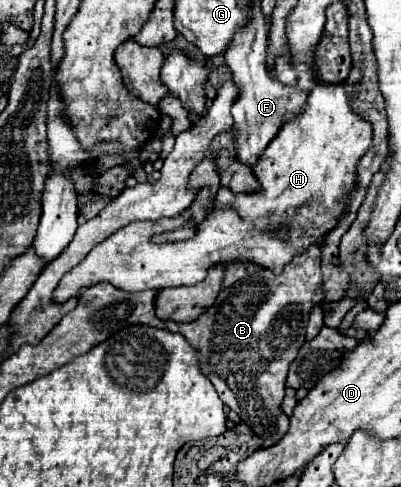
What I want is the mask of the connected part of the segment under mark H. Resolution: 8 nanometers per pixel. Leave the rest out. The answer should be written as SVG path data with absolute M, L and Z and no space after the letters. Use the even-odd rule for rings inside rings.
M317 82L317 86L315 86L315 88L313 88L313 90L309 92L309 96L307 96L307 102L305 102L305 108L303 108L303 110L301 110L301 112L299 112L299 114L297 114L295 118L291 118L291 120L287 120L287 122L285 122L285 124L281 126L281 130L277 132L277 136L275 136L275 138L273 138L273 140L269 142L269 146L267 146L267 148L265 148L265 152L261 154L261 158L259 158L259 164L257 164L257 166L253 168L253 172L255 172L255 176L259 178L259 184L261 184L261 192L259 192L259 194L233 194L231 190L227 190L227 188L223 188L223 186L221 186L221 188L219 188L219 192L217 192L217 196L215 196L215 202L211 202L211 204L209 204L209 200L207 200L207 192L203 190L203 192L201 192L201 200L199 200L199 196L197 196L197 198L195 198L195 202L193 202L193 204L189 206L189 210L185 210L185 212L183 212L183 214L181 214L179 218L171 218L171 220L169 220L169 218L165 218L165 220L159 220L159 222L135 222L135 224L131 224L131 226L125 226L123 230L119 230L119 232L115 232L115 234L113 234L111 238L107 238L107 240L103 240L101 244L97 244L97 246L95 246L95 248L93 248L93 250L91 250L91 252L87 254L87 258L85 258L85 260L83 260L83 262L81 262L79 266L75 266L75 270L71 270L71 272L69 272L69 274L67 274L67 276L65 276L65 278L63 278L61 282L59 282L59 286L57 286L57 290L55 290L55 302L65 302L65 300L69 300L71 296L79 296L79 294L81 294L81 288L89 288L89 286L93 286L93 284L97 284L97 282L111 282L113 286L117 286L117 288L121 288L121 290L127 290L127 292L139 292L139 290L151 290L151 288L155 288L155 290L159 290L159 288L171 288L171 286L191 286L191 284L197 284L197 282L201 282L201 280L203 280L203 278L207 276L207 268L209 268L209 266L213 266L213 264L227 264L227 262L233 262L233 260L243 260L243 258L247 258L247 260L251 260L251 262L257 262L257 264L261 264L261 266L265 266L265 268L269 268L269 270L273 270L275 274L279 274L279 272L283 270L283 266L285 266L285 262L289 262L289 260L291 260L291 258L293 258L293 256L295 256L297 252L303 252L303 250L305 250L307 246L309 246L309 242L311 242L311 240L319 244L319 242L321 242L321 238L323 238L323 234L325 234L327 230L331 230L331 228L335 226L335 222L337 222L337 218L339 218L339 216L343 214L343 210L345 210L345 204L343 204L343 202L345 202L345 200L343 200L345 196L343 196L343 194L349 194L349 192L351 192L351 190L355 188L355 166L357 166L357 162L359 162L359 158L361 158L361 156L363 156L363 154L365 154L365 152L367 152L367 150L371 148L371 130L373 130L373 126L371 126L371 122L367 122L367 120L365 120L363 116L359 116L359 114L357 114L357 112L353 110L353 106L351 106L351 96L347 94L347 88L349 88L349 86L347 86L347 82L339 82L339 84L325 84L325 82ZM309 204L315 204L315 206L317 206L317 210L299 210L299 208L303 208L303 206L309 206ZM189 214L193 214L193 216L195 216L195 222L199 222L199 220L201 220L201 222L197 224L197 226L199 226L199 230L197 230L197 234L195 234L195 238L191 238L191 240L183 240L183 242L171 242L171 244L153 244L153 242L149 240L149 238L151 238L153 234L159 234L159 232L165 232L165 230L173 230L175 226L181 226L181 222L183 222L183 220L185 220L185 218L187 218ZM283 224L287 224L287 226L289 226L289 232L291 232L291 238L289 238L289 242L281 242L279 238L275 238L275 236L271 236L271 234L267 234L267 232L269 232L271 228L277 228L277 226L283 226Z

